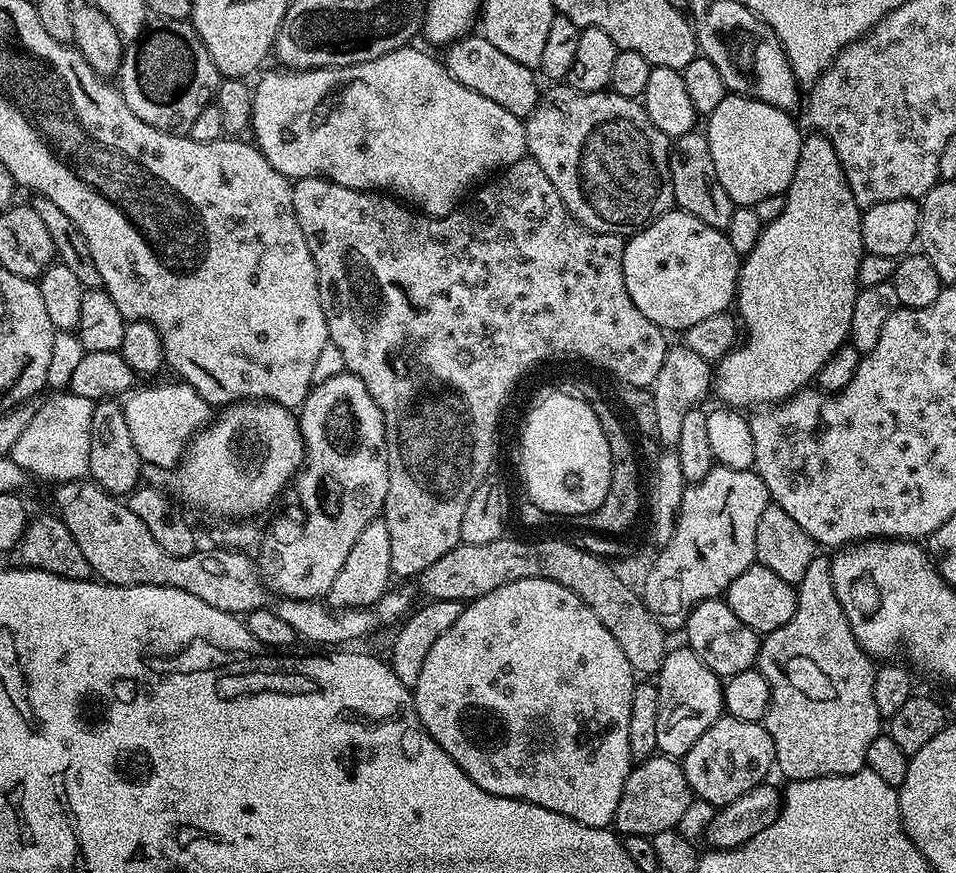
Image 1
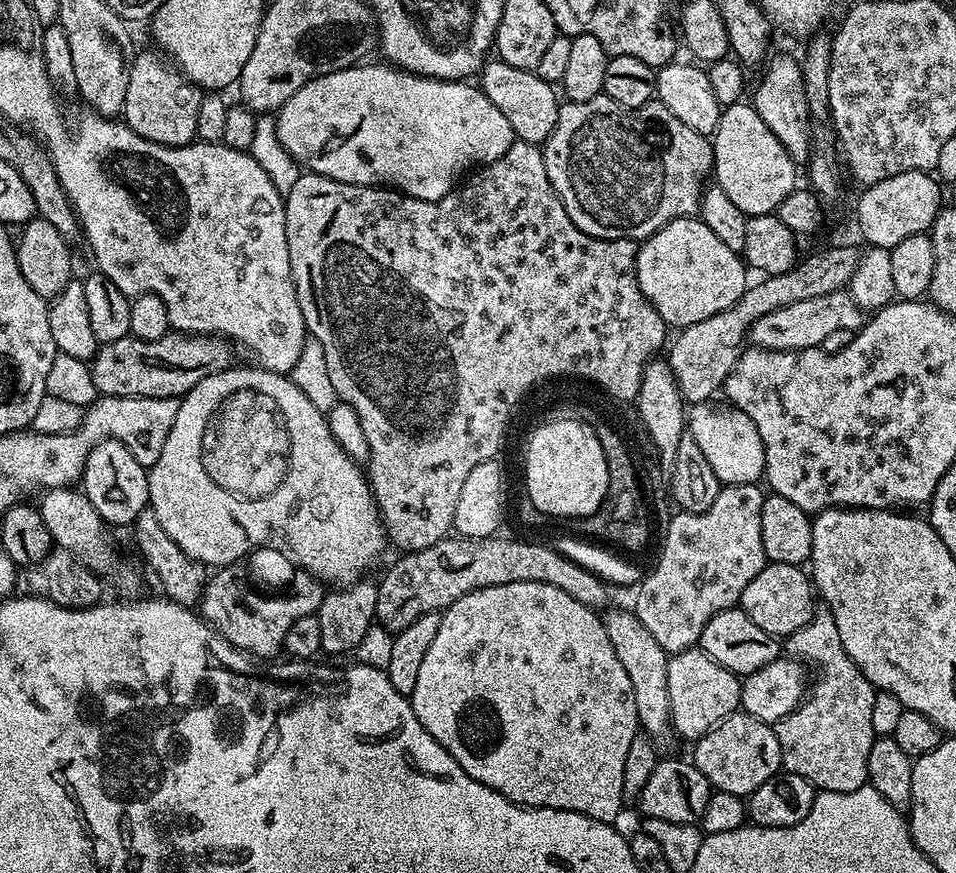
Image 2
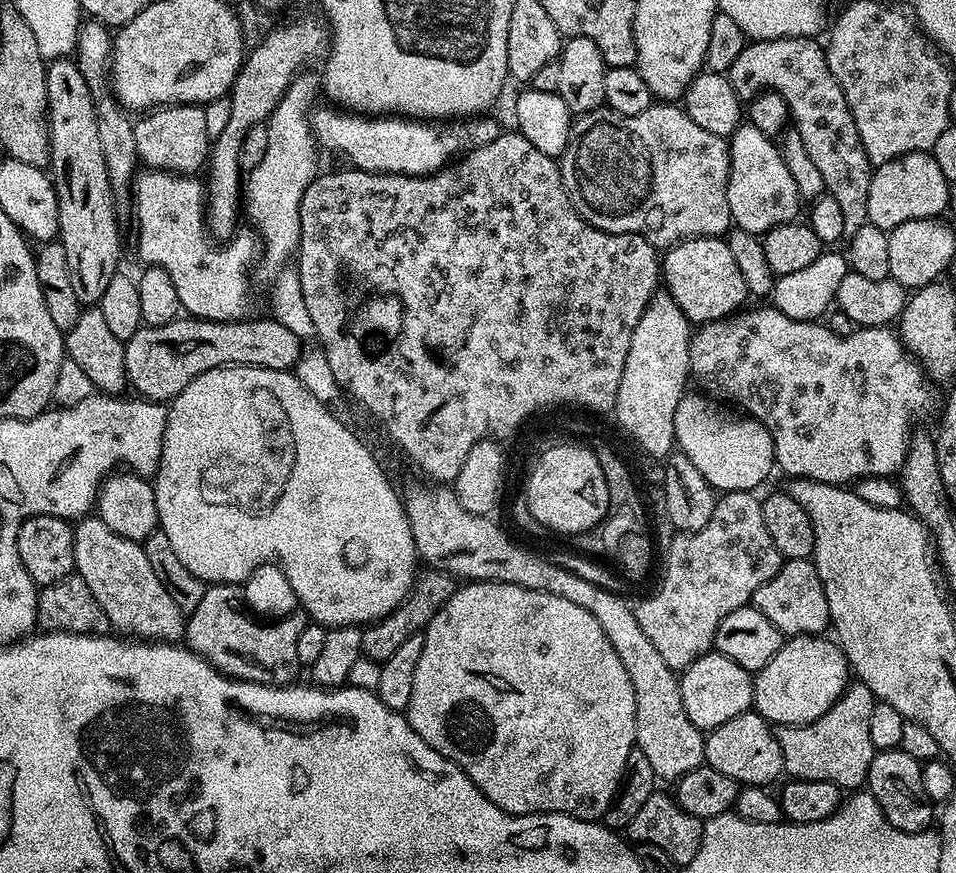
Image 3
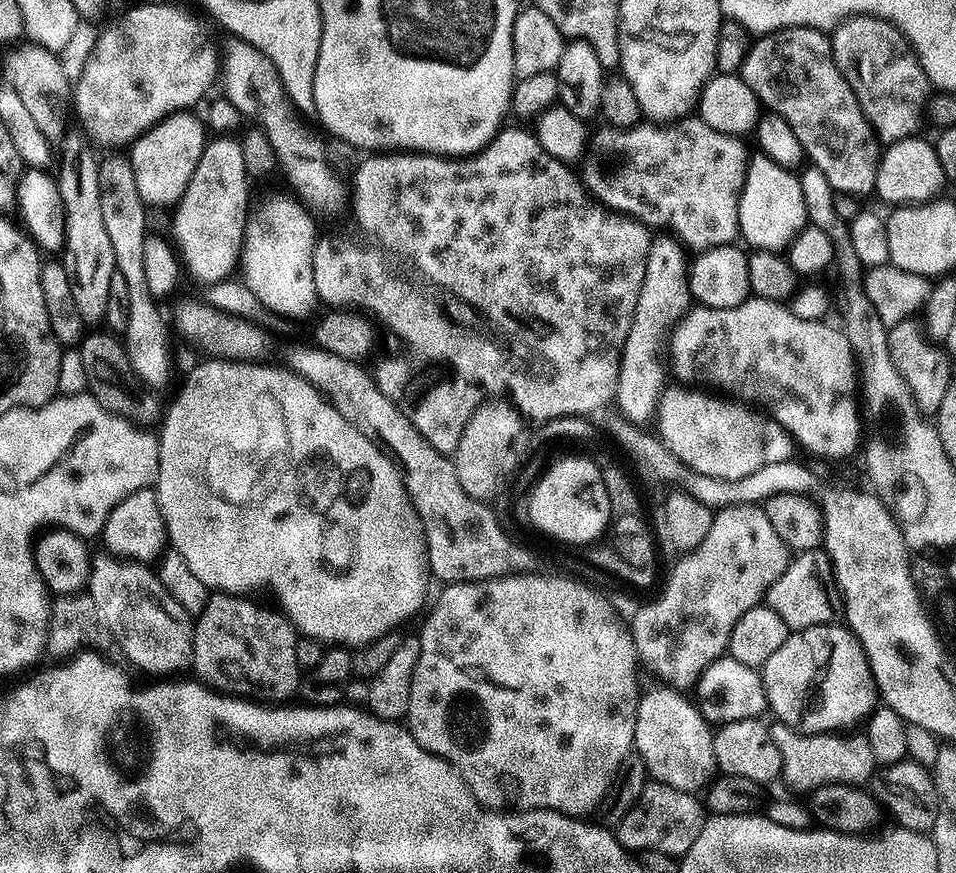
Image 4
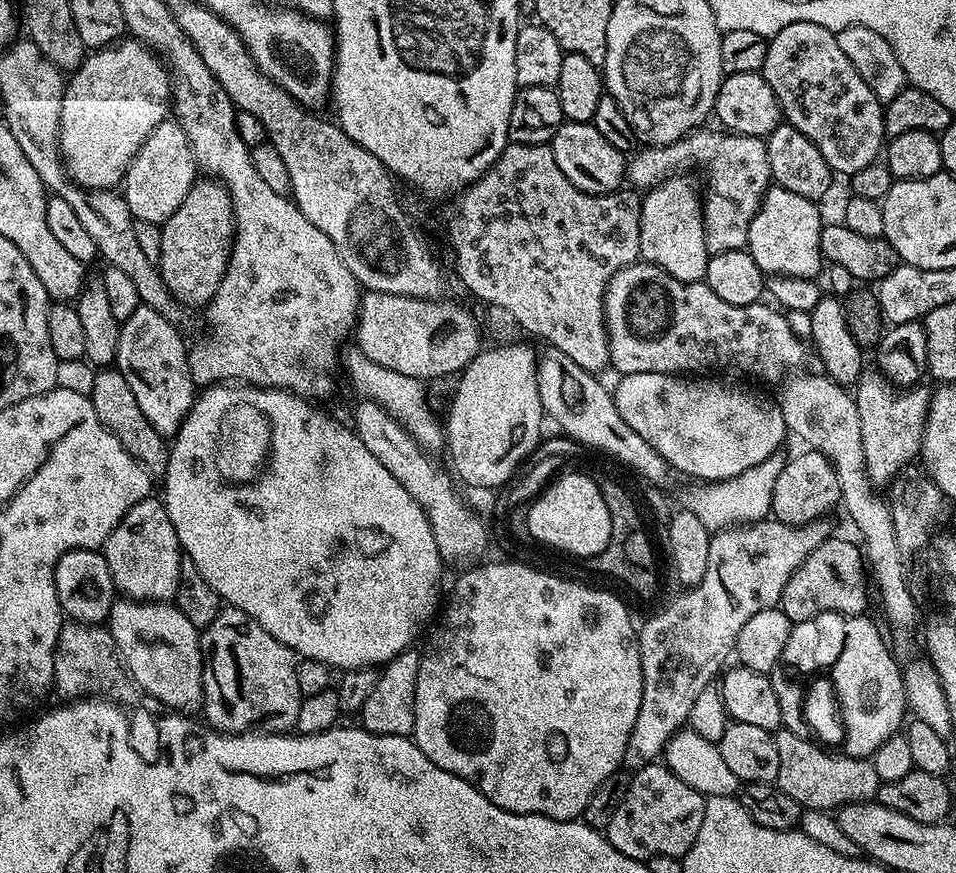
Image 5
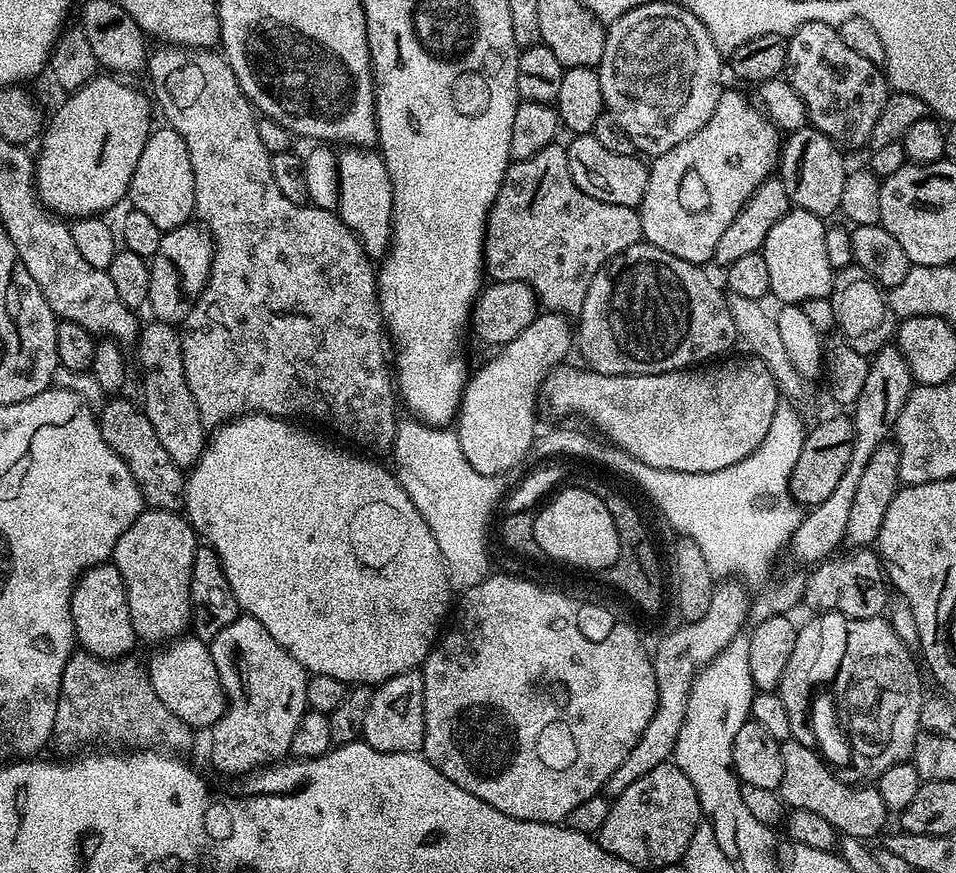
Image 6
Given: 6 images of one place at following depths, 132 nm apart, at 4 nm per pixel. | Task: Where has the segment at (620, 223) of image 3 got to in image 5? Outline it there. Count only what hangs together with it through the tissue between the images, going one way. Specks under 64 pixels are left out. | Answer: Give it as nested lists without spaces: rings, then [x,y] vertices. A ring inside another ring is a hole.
[[[727,130],[704,131],[689,132],[678,142],[667,146],[641,147],[627,161],[626,180],[636,190],[655,188],[669,175],[671,164],[688,164],[692,156],[705,160],[708,163],[708,185],[702,188],[704,241],[706,250],[717,256],[730,250],[747,249],[750,222],[754,222],[754,214],[758,214],[760,201],[768,193],[773,179],[768,145],[761,137],[738,136]]]

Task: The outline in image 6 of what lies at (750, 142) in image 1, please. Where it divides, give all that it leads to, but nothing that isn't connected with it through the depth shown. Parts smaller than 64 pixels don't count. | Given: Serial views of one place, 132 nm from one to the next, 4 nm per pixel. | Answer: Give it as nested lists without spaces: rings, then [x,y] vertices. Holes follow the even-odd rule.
[[[793,207],[781,220],[774,222],[770,234],[766,234],[766,242],[762,249],[766,258],[766,267],[770,273],[770,293],[780,299],[781,305],[803,305],[814,298],[828,298],[832,295],[832,278],[834,269],[826,256],[826,238],[824,237],[826,224],[823,219],[806,210]]]

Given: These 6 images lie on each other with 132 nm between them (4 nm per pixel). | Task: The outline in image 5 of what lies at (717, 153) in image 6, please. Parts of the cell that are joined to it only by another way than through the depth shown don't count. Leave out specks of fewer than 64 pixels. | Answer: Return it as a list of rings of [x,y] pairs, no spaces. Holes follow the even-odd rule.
[[[675,174],[647,189],[640,202],[640,260],[666,270],[666,274],[682,282],[698,284],[706,274],[709,255],[704,241],[701,189]]]

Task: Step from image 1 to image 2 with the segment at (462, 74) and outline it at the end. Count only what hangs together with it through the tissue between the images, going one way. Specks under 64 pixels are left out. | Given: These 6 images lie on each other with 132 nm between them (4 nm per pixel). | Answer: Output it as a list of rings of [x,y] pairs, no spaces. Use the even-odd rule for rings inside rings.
[[[492,58],[478,73],[478,87],[486,94],[486,98],[490,98],[490,102],[494,102],[494,106],[498,106],[498,110],[502,110],[506,122],[510,122],[516,140],[540,146],[554,130],[561,101],[556,100],[557,89],[538,78],[535,71],[518,70],[499,58]]]

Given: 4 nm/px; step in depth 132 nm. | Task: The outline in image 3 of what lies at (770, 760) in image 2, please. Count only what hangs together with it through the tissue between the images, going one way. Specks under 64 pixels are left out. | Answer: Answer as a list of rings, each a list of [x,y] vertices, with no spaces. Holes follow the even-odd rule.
[[[749,710],[722,722],[722,726],[711,729],[704,737],[704,758],[707,767],[734,778],[741,786],[768,786],[784,772],[782,750],[776,741],[773,725],[759,712]]]

